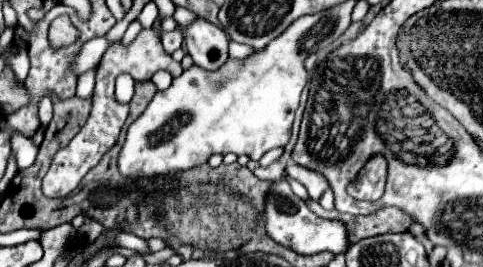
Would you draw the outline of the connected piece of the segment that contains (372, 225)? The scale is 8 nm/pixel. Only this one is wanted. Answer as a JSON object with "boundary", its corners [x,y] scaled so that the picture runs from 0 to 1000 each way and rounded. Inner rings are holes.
{"boundary":[[[638,745],[634,768],[642,768],[642,790],[650,790],[654,805],[712,828],[725,858],[729,910],[795,873],[836,873],[853,835],[861,835],[861,820],[845,813],[845,798],[832,798],[832,783],[820,775],[795,775],[791,790],[778,790],[770,805],[720,805],[704,790],[671,790],[667,768],[654,760],[650,745]]]}

